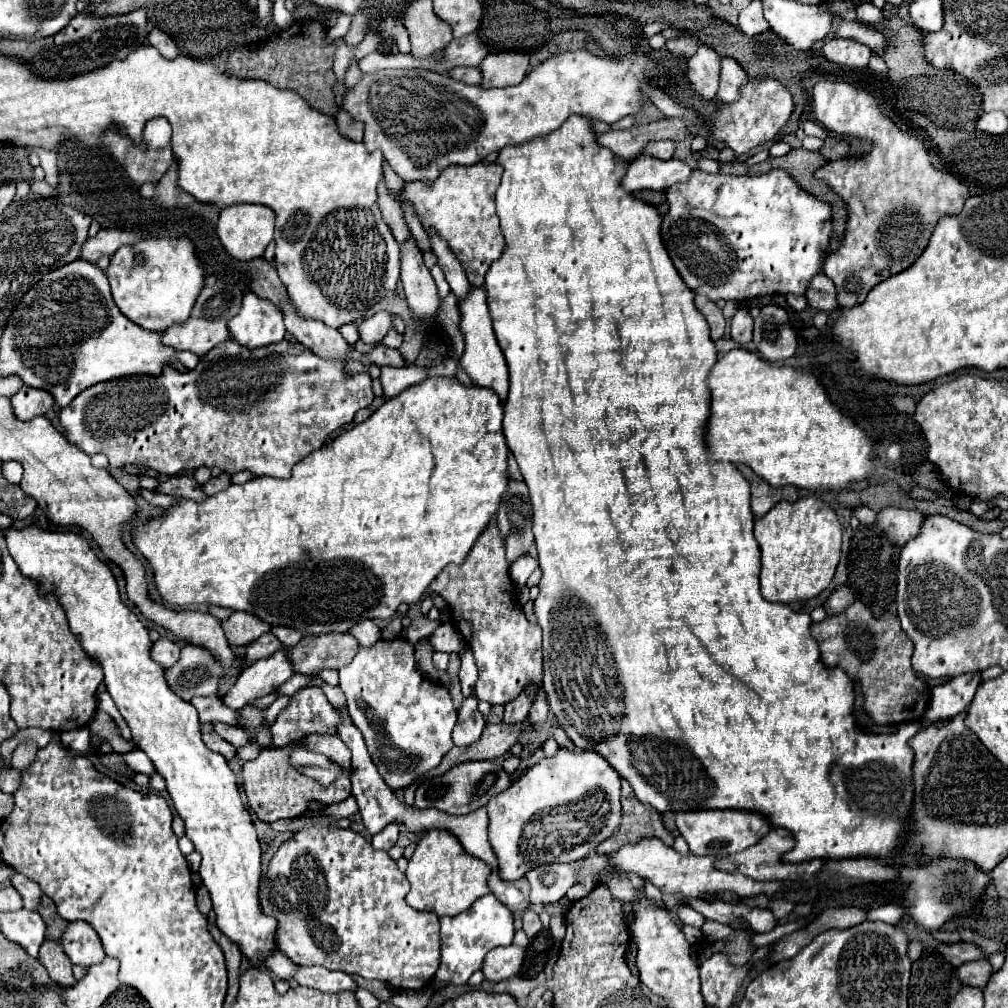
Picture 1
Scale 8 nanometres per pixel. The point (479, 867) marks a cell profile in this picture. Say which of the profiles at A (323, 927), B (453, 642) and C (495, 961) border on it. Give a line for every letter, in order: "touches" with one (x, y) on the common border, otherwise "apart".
A: touches (413, 907)
B: apart
C: apart

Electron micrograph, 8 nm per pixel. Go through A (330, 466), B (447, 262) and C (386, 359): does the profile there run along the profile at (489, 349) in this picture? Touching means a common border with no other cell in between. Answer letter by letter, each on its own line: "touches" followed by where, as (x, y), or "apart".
A: touches (490, 388)
B: touches (467, 294)
C: apart

